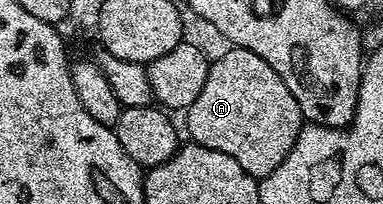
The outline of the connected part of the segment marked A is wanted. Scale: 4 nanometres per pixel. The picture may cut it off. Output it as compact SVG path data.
M231 46L226 50L210 61L205 86L201 86L197 102L186 109L188 137L237 158L249 175L262 178L277 170L285 154L293 150L293 142L297 142L305 123L301 106L265 58L257 58L244 48Z

